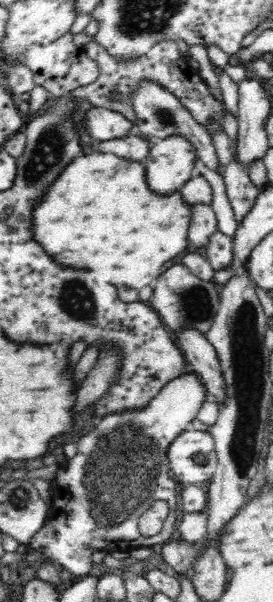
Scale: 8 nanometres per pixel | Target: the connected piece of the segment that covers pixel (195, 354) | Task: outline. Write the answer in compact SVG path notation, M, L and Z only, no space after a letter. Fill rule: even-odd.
M186 329L174 337L191 371L203 382L205 397L217 405L226 400L226 383L220 368L220 361L204 334L195 329Z

